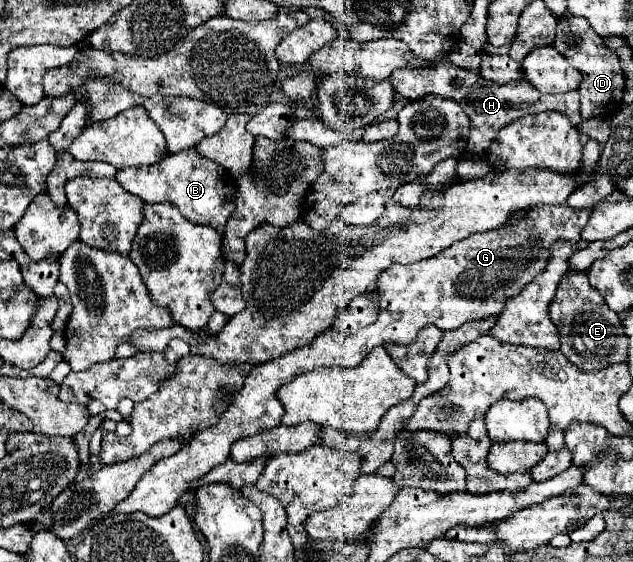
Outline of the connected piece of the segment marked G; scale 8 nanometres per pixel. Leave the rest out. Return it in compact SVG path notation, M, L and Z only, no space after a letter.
M568 205L560 207L532 207L526 217L522 217L516 225L504 225L494 231L470 235L454 247L442 251L434 259L422 259L412 265L390 267L378 277L378 295L380 295L380 315L376 323L364 327L352 337L340 339L330 331L324 331L314 339L310 347L302 347L298 351L286 353L270 363L256 365L248 377L244 379L244 387L238 391L234 401L228 405L220 421L208 429L198 431L188 445L184 445L172 457L164 457L158 461L134 487L128 499L120 501L114 507L116 513L146 513L150 517L166 515L178 499L188 491L192 481L202 479L216 465L224 463L230 457L230 447L234 441L268 431L276 427L284 415L276 399L276 391L292 381L294 377L312 371L316 367L356 367L360 361L382 343L410 343L418 331L426 325L436 325L442 331L458 329L466 321L478 321L488 317L498 317L502 313L502 303L510 295L518 295L534 275L540 275L546 269L546 259L550 255L550 247L558 239L566 239L568 243L580 241L580 231L588 223L590 211L574 211Z

